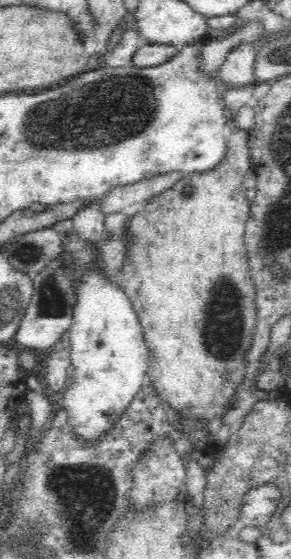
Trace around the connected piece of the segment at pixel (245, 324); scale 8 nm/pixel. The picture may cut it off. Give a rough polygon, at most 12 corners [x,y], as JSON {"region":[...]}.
{"region":[[248,134],[149,199],[120,276],[147,381],[209,437],[257,328]]}

